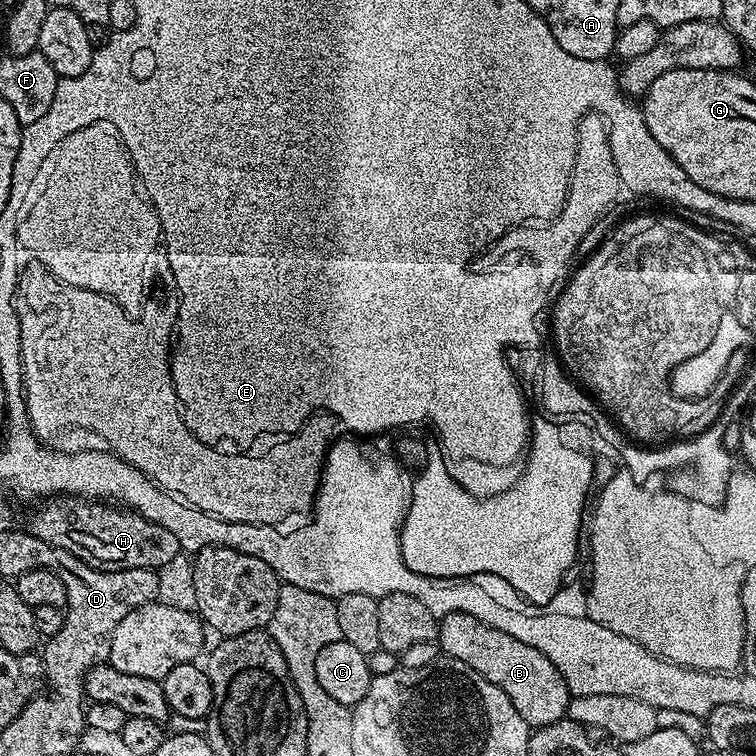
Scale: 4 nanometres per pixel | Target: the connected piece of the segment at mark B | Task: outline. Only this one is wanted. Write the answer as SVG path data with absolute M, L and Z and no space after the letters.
M451 612L439 617L438 624L464 624L466 666L482 674L486 682L494 682L533 729L545 728L567 717L570 693L562 674L546 654L534 650L534 646L526 646L526 642L518 642L518 638L510 638L510 634L502 634L502 630L474 618L474 614Z

